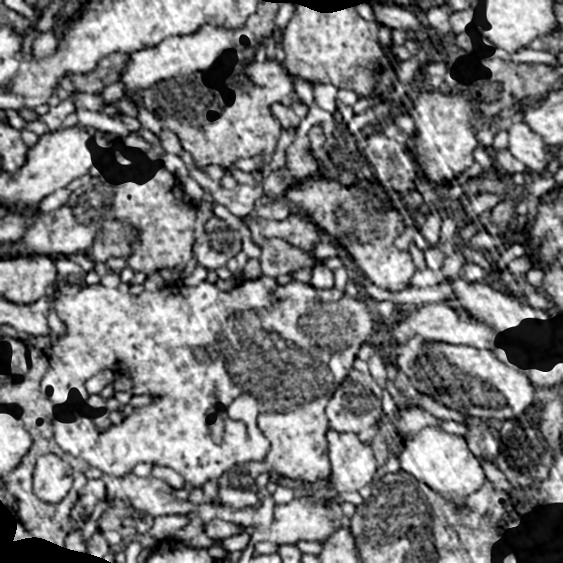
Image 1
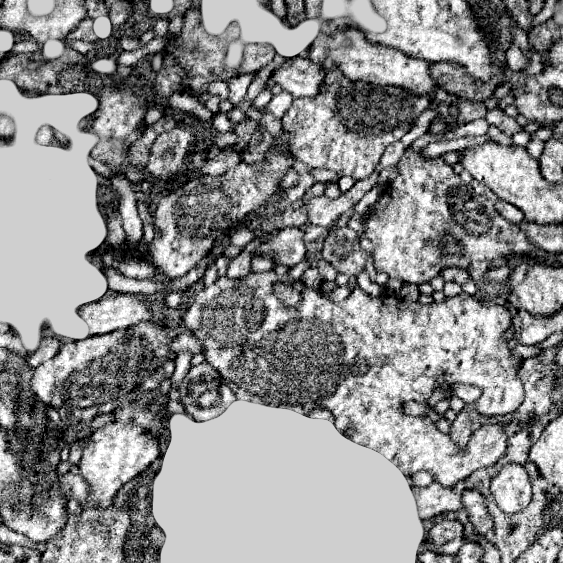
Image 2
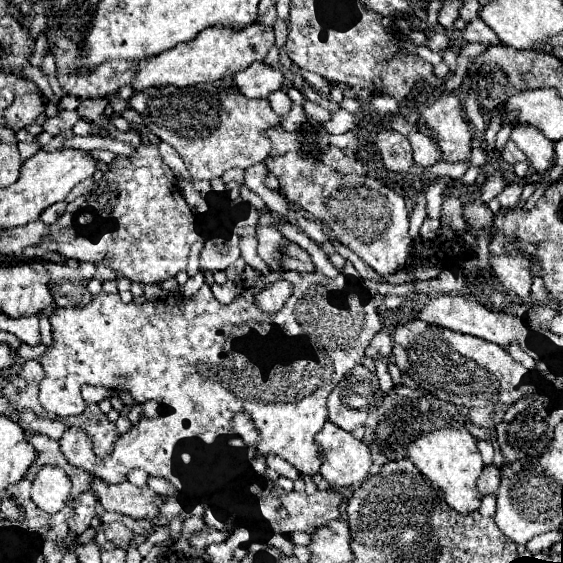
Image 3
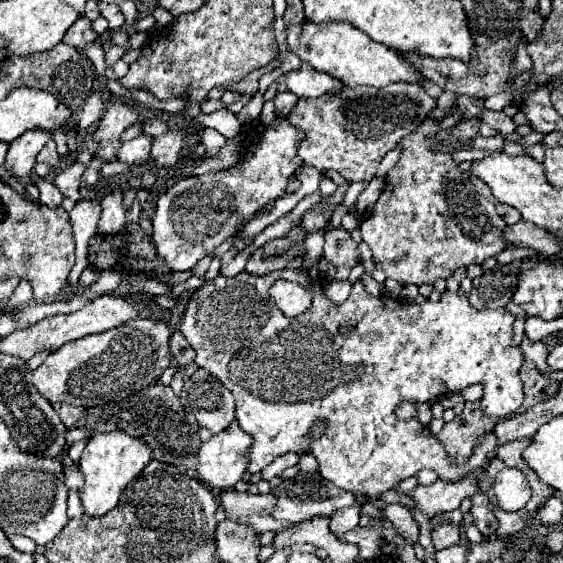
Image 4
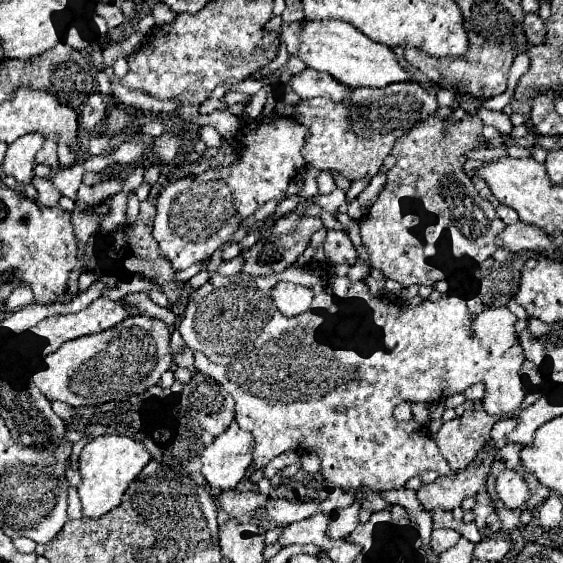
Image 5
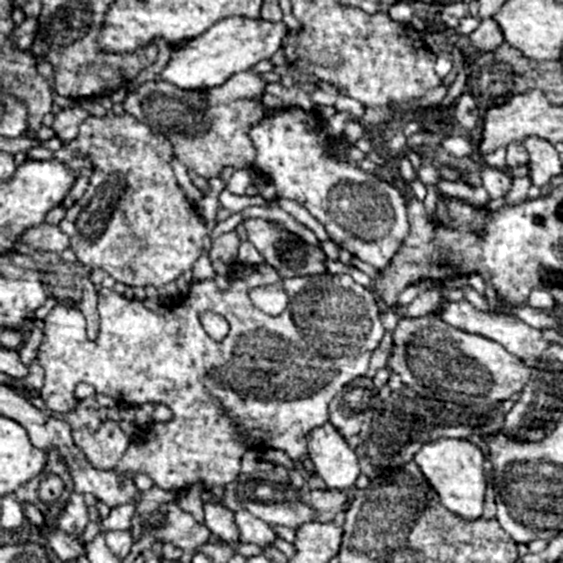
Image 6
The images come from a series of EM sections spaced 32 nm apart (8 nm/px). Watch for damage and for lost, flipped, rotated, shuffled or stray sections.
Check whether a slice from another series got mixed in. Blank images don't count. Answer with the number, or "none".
none

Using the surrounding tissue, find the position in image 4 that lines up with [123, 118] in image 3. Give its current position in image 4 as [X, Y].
[439, 118]

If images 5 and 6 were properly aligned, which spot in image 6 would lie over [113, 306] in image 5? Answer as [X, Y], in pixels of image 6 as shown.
[449, 306]

